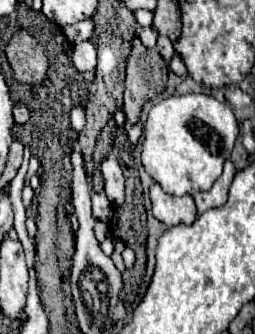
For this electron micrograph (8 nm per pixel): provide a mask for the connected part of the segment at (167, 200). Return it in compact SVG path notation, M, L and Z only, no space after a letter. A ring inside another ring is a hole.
M159 184L151 186L151 202L153 202L153 216L167 226L175 226L179 222L193 224L197 218L197 208L193 198L187 196L171 196L163 192Z

